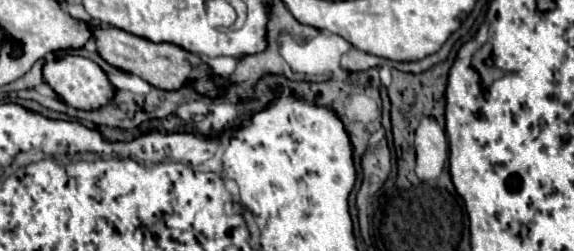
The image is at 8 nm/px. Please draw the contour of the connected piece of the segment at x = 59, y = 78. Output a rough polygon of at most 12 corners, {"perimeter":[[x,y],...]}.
{"perimeter":[[83,56],[47,60],[43,80],[69,106],[113,98],[105,72]]}

